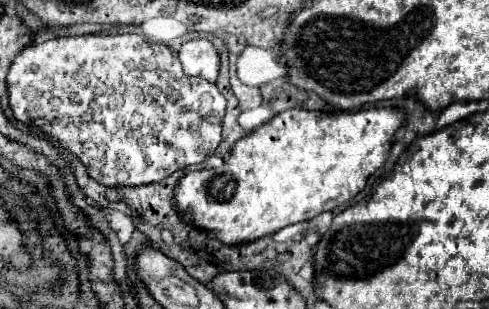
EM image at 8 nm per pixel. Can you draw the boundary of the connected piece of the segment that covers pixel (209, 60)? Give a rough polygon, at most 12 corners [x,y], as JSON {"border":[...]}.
{"border":[[208,40],[180,46],[186,76],[216,82],[220,60]]}

